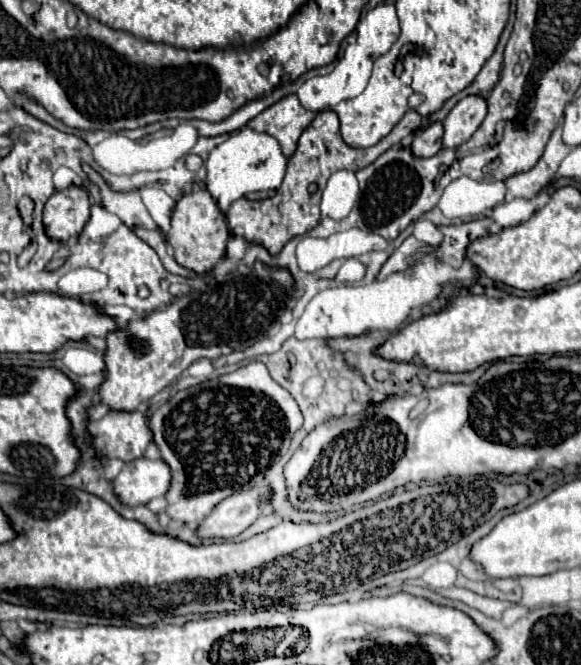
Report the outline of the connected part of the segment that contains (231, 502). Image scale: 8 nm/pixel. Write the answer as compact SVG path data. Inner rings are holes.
M265 486L231 494L231 498L219 502L219 506L215 506L215 510L211 510L211 514L199 524L197 536L231 540L261 516L265 502L267 502Z

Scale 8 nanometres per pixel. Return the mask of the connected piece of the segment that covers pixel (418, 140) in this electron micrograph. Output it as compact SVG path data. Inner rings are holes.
M435 122L427 126L421 134L417 134L411 142L411 154L415 158L431 158L441 150L441 136L443 136L443 126L441 122Z

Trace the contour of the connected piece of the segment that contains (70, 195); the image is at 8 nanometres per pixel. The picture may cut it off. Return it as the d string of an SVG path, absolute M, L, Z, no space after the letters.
M71 186L55 192L43 210L45 234L51 240L67 242L81 234L89 218L89 198L83 188Z

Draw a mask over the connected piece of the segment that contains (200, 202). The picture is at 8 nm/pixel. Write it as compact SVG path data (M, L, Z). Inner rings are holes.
M193 184L193 192L189 196L179 198L171 216L171 230L167 234L167 244L173 246L175 260L197 274L209 272L225 256L227 240L229 240L229 228L213 196L207 192L205 186Z

